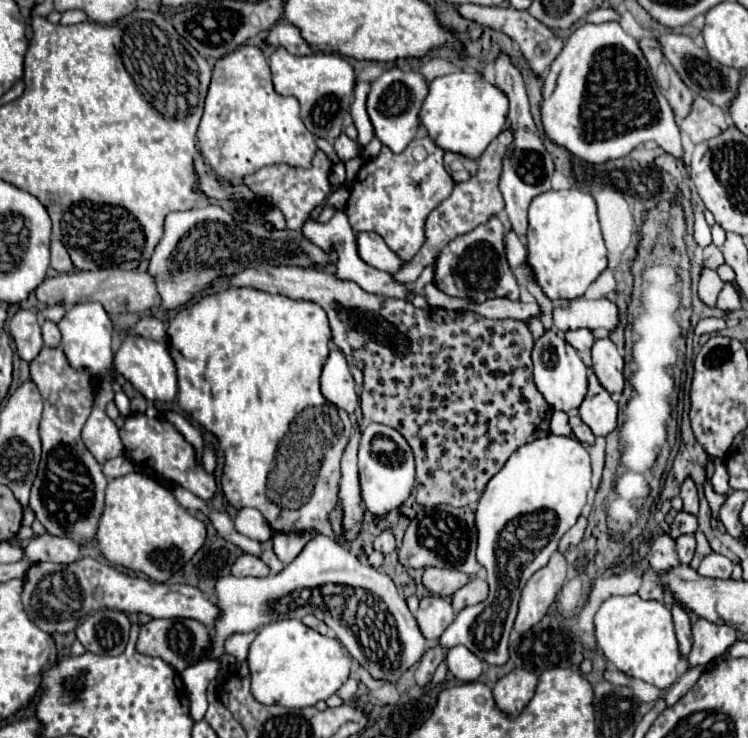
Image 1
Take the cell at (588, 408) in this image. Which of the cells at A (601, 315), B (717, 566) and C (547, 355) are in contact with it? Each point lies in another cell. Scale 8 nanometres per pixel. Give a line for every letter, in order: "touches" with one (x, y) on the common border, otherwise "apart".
A: apart
B: apart
C: touches (587, 390)

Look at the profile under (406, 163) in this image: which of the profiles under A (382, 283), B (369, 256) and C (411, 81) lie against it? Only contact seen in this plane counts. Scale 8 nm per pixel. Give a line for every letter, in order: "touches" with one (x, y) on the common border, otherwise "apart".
A: touches (348, 220)
B: touches (384, 243)
C: touches (393, 151)

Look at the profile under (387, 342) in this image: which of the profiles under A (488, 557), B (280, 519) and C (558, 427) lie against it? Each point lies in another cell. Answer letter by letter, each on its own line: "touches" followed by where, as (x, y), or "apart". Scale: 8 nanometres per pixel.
A: touches (505, 463)
B: touches (290, 297)
C: touches (549, 421)

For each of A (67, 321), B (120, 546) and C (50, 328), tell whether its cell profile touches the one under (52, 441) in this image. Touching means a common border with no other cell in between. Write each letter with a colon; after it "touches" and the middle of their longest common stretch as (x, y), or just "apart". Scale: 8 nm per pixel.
A: touches (75, 367)
B: touches (102, 512)
C: touches (51, 347)

